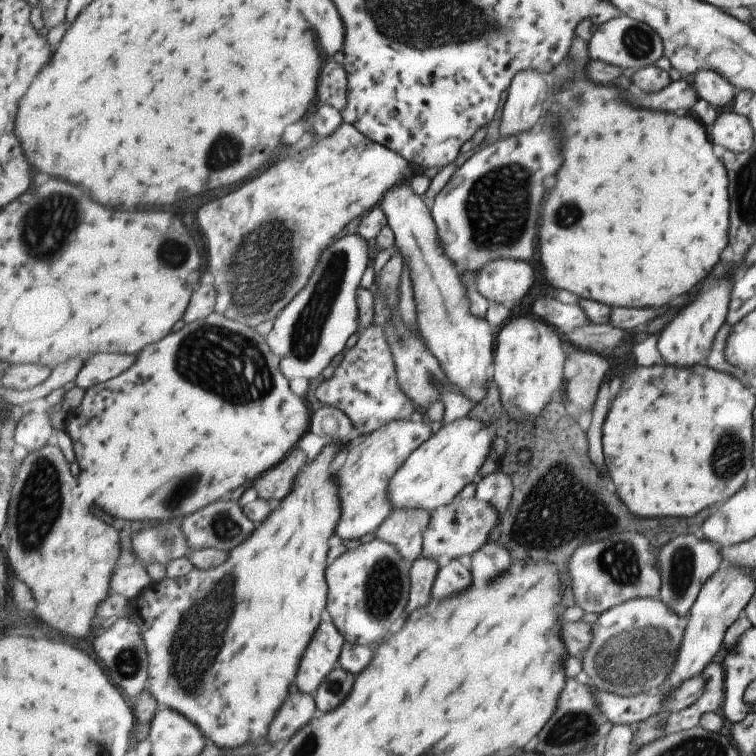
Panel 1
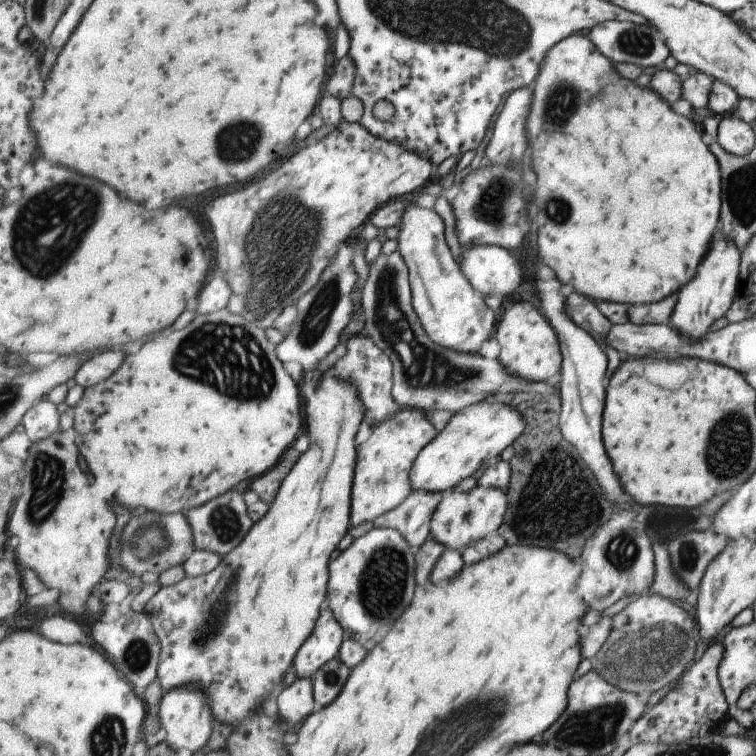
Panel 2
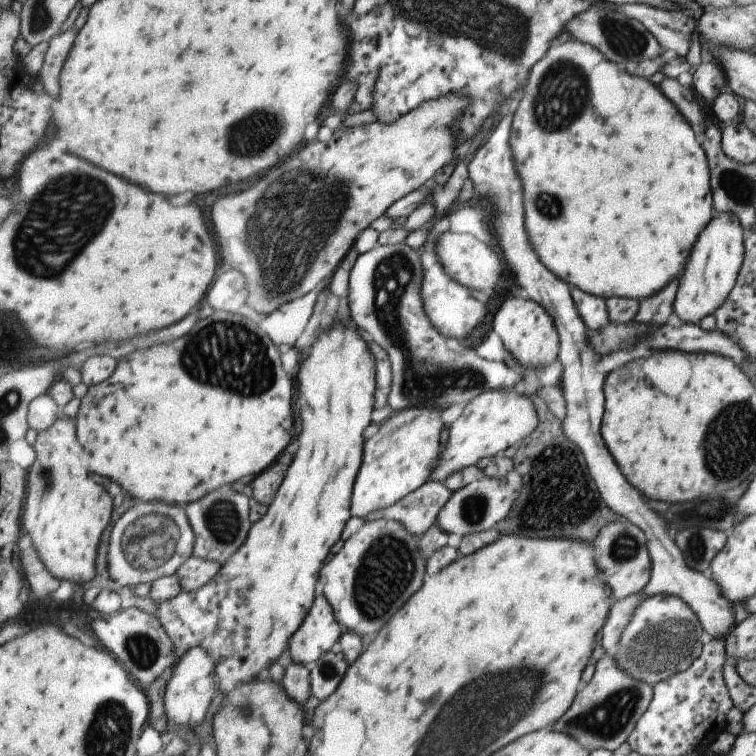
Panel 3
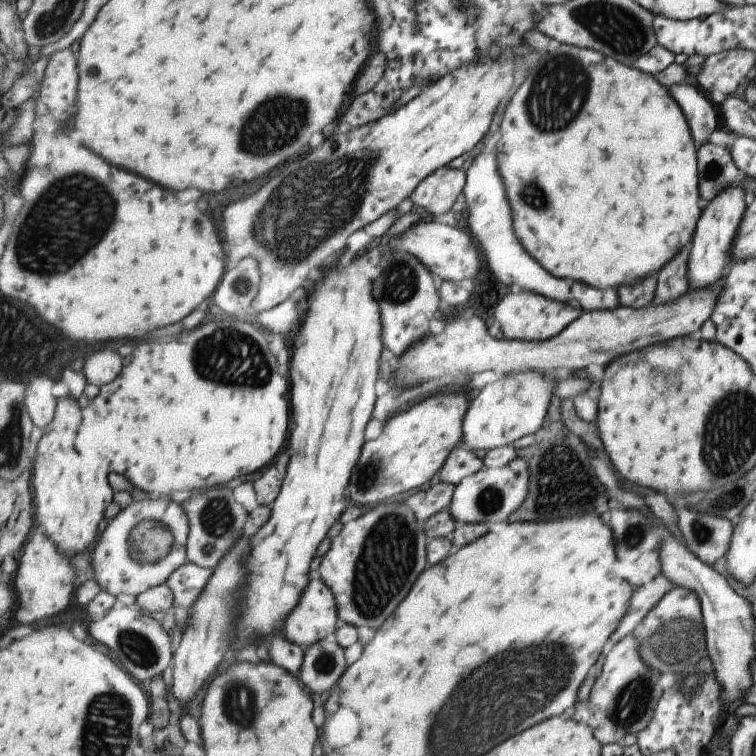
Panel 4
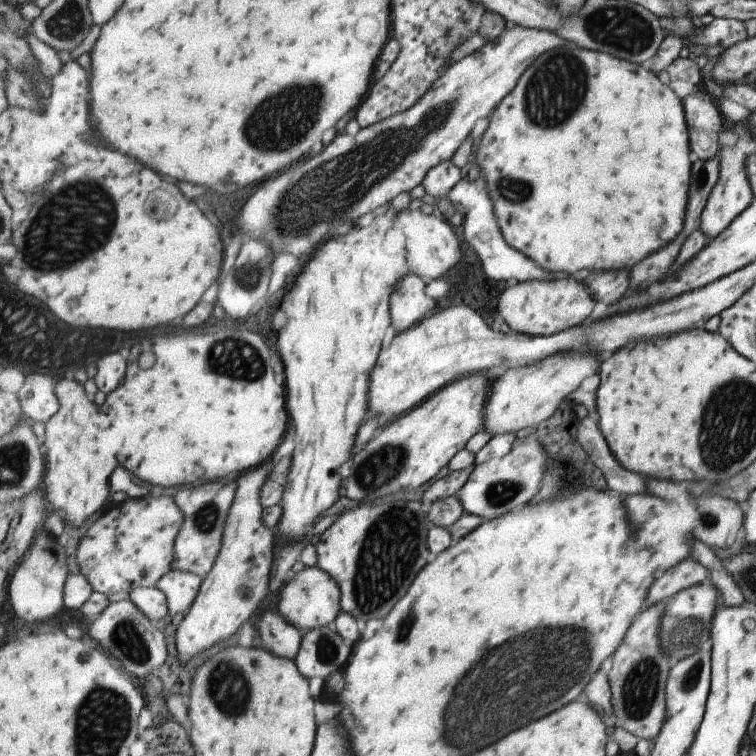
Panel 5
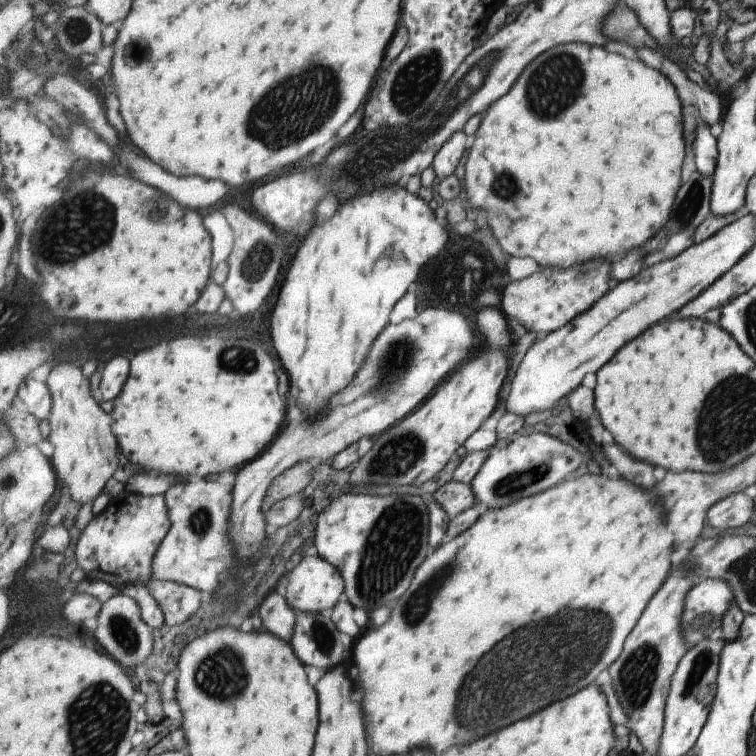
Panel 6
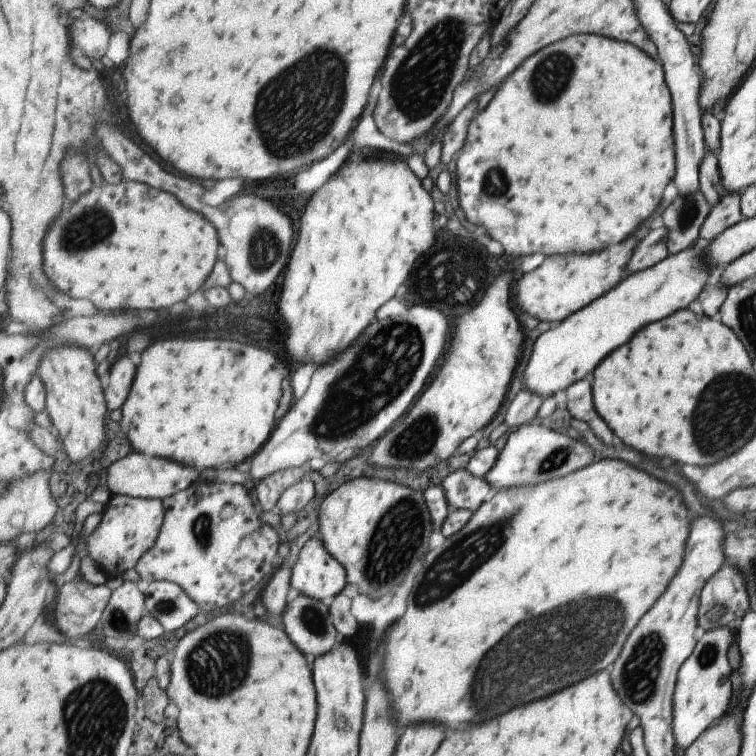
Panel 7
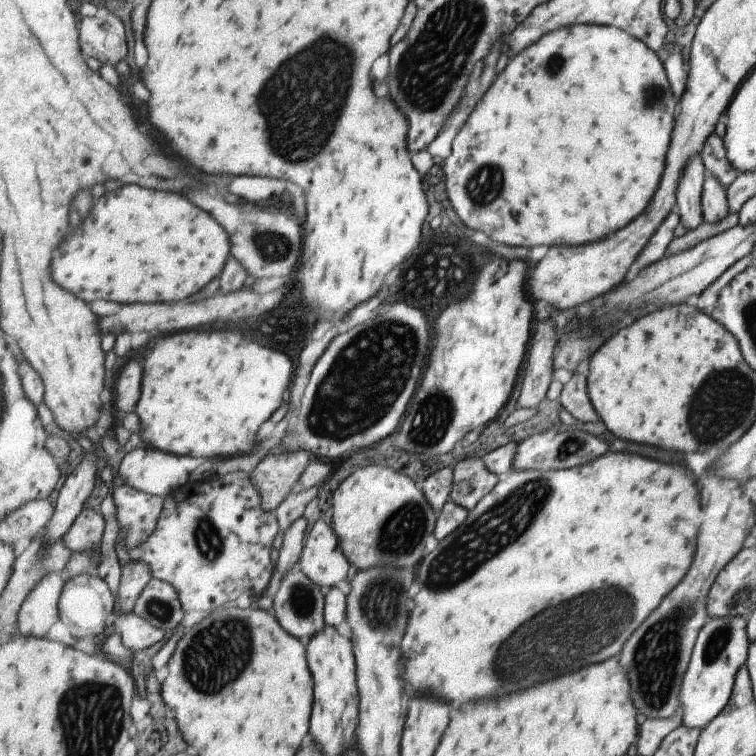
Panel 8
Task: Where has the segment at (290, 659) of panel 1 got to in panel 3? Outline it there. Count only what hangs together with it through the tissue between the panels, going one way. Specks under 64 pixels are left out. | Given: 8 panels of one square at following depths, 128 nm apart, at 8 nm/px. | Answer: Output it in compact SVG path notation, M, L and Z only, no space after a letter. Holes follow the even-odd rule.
M351 318L345 326L335 324L333 330L335 332L317 342L313 356L307 356L301 368L301 392L297 404L303 430L299 436L297 460L293 460L293 468L289 468L285 484L267 516L252 524L249 540L245 540L241 552L236 552L207 586L195 592L182 590L177 598L155 604L158 610L155 614L175 642L176 660L181 660L193 646L205 648L217 664L223 694L233 694L239 686L257 680L263 670L289 650L291 638L303 626L315 596L320 592L319 572L324 568L331 548L341 540L345 524L352 516L353 488L364 459L366 441L363 432L371 424L371 418L376 420L377 360L369 350L367 342L370 339Z

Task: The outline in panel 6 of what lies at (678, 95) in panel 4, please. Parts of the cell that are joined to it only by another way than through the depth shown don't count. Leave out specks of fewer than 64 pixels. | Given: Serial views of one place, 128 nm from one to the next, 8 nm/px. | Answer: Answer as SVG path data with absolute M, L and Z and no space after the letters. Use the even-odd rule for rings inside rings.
M699 124L699 130L689 150L695 155L697 170L709 178L714 178L719 158L718 137L707 124Z

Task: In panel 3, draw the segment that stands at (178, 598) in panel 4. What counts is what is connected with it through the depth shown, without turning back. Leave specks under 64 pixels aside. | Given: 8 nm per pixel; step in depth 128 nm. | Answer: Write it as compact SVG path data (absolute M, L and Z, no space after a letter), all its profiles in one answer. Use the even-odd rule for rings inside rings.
M192 556L179 568L177 571L177 578L181 582L182 590L189 590L195 592L203 586L207 586L216 574L219 574L222 564L213 562L212 560L203 560L198 556Z

